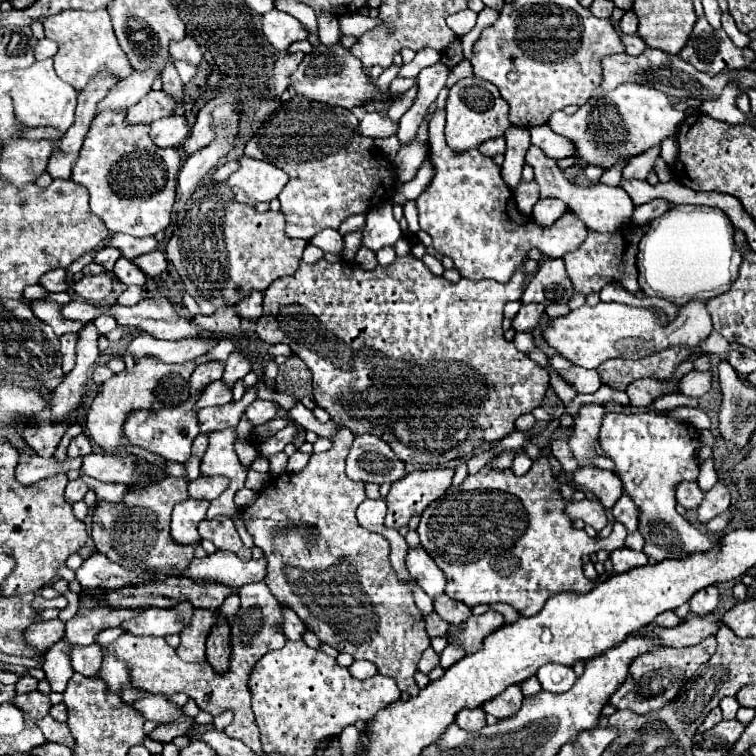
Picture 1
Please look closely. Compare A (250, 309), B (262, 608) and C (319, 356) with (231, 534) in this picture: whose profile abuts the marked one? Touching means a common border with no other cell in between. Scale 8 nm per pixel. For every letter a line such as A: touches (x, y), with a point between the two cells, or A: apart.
A: apart
B: apart
C: apart

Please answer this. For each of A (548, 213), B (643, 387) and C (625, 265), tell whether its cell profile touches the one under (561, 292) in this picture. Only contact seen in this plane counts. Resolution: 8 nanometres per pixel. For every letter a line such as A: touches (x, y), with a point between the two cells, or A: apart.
A: apart
B: apart
C: touches (568, 274)

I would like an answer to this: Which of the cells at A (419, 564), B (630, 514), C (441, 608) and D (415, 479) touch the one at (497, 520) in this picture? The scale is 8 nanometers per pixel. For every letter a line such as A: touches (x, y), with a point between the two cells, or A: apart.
A: touches (436, 565)
B: touches (622, 525)
C: touches (457, 599)
D: touches (436, 498)

